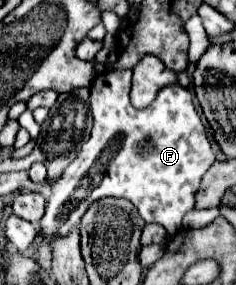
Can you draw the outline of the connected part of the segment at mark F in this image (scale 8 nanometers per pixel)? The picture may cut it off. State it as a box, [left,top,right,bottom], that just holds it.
[31,69,215,263]

